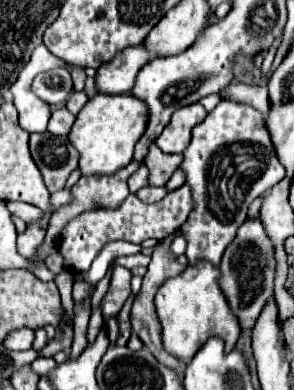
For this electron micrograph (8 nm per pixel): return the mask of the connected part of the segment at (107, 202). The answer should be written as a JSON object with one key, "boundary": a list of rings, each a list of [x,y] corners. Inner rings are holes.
{"boundary":[[[130,163],[128,167],[122,167],[122,169],[118,169],[112,177],[100,177],[100,175],[82,175],[80,179],[78,179],[78,183],[72,187],[72,195],[74,195],[74,201],[70,203],[70,205],[64,205],[64,207],[60,207],[60,211],[56,211],[52,217],[50,217],[50,225],[48,225],[48,231],[46,231],[46,239],[44,239],[44,243],[42,243],[42,251],[38,251],[38,257],[36,259],[46,259],[46,255],[50,255],[50,253],[54,253],[56,251],[56,247],[58,247],[58,231],[64,227],[64,223],[68,223],[74,215],[78,215],[78,213],[84,213],[84,211],[94,211],[94,209],[116,209],[116,207],[120,207],[122,203],[124,203],[124,199],[130,195],[130,191],[128,191],[128,185],[126,185],[126,181],[128,181],[128,177],[138,169],[138,165],[140,163]]]}

